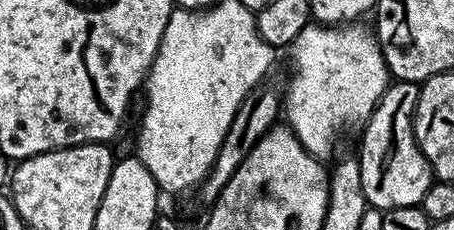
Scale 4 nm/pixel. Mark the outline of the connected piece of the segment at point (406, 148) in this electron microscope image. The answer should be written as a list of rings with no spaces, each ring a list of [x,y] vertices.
[[[393,81],[362,127],[364,139],[358,151],[362,188],[369,207],[381,212],[403,206],[420,206],[434,181],[430,164],[416,143],[412,127],[419,95],[417,83]]]

